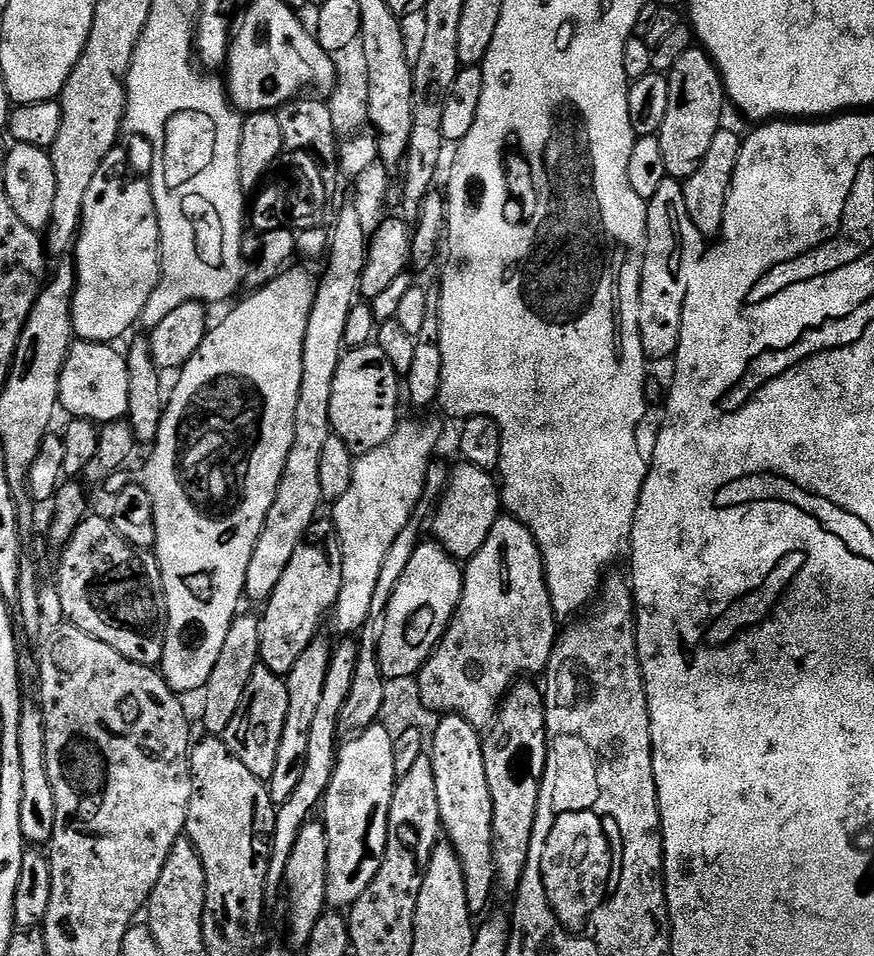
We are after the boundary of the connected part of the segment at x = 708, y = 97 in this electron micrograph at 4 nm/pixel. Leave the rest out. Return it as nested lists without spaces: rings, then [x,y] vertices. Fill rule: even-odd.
[[[700,46],[686,50],[666,75],[670,102],[666,106],[666,118],[658,133],[662,162],[666,162],[666,170],[671,179],[683,182],[690,178],[690,174],[694,174],[694,170],[698,170],[698,166],[702,166],[702,158],[706,158],[706,150],[710,150],[714,134],[718,134],[725,123],[724,80],[712,57]]]

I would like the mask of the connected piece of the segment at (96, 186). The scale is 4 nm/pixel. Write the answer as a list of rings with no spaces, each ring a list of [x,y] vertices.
[[[123,147],[113,148],[110,155],[104,159],[102,166],[98,166],[98,174],[94,174],[94,182],[90,182],[90,190],[86,193],[86,202],[82,202],[82,218],[80,219],[80,231],[74,245],[74,263],[76,266],[76,292],[72,295],[72,330],[81,340],[99,340],[101,342],[116,342],[123,332],[128,332],[132,327],[137,327],[142,310],[146,302],[150,302],[150,294],[160,281],[160,227],[156,217],[156,203],[152,197],[152,186],[147,179],[132,173],[128,165],[128,156],[122,150]]]

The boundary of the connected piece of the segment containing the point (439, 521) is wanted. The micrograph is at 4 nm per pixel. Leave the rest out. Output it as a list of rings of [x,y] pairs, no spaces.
[[[460,462],[457,468],[451,469],[448,486],[430,520],[432,532],[436,535],[433,536],[435,543],[447,548],[449,555],[457,562],[467,562],[474,554],[478,554],[478,550],[482,550],[482,542],[486,542],[490,526],[494,526],[501,514],[502,492],[493,473],[470,463]]]

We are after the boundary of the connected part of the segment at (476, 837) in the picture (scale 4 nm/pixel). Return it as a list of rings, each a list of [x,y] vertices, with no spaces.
[[[444,714],[439,717],[440,720],[436,724],[436,729],[433,730],[432,736],[430,732],[430,755],[432,758],[432,765],[434,766],[434,787],[438,790],[438,810],[440,811],[440,823],[442,825],[443,835],[446,837],[447,843],[451,844],[453,850],[456,852],[456,857],[460,859],[460,869],[464,871],[464,881],[466,882],[466,902],[468,903],[468,909],[472,911],[474,914],[480,914],[485,911],[484,907],[488,904],[488,899],[492,896],[492,888],[494,892],[494,887],[497,885],[496,883],[496,863],[494,862],[494,850],[492,849],[492,839],[494,838],[494,798],[490,798],[490,782],[486,782],[486,758],[484,757],[484,741],[482,739],[481,733],[474,726],[470,726],[470,722],[466,722],[466,718],[462,718],[461,716],[454,716],[451,714]]]

